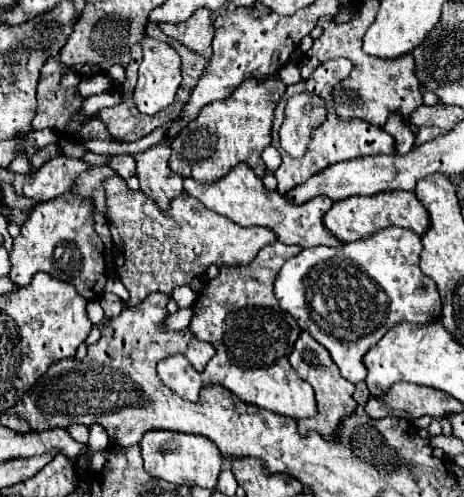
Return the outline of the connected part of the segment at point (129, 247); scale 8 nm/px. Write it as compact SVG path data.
M111 175L103 181L105 197L107 197L107 223L113 237L113 249L115 249L115 269L117 277L129 291L129 307L143 301L147 295L159 291L165 295L171 295L175 287L189 285L191 279L205 275L209 265L247 265L255 259L255 253L263 245L269 245L277 237L269 233L269 229L263 227L239 227L237 223L205 209L197 199L189 197L187 193L177 195L167 211L161 211L155 201L151 201L143 191L131 191L125 181L119 175Z

